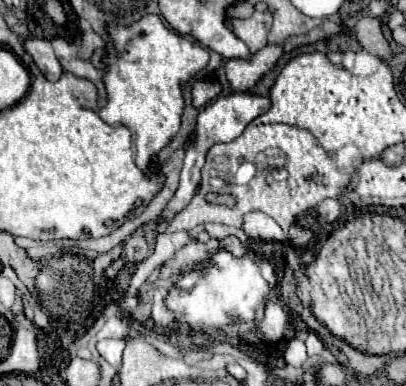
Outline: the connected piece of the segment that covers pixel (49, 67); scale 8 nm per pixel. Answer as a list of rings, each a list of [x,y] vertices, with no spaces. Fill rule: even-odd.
[[[28,38],[24,42],[24,50],[32,56],[34,64],[40,68],[40,72],[44,72],[44,76],[50,80],[50,82],[56,82],[62,74],[62,66],[52,50],[52,44],[50,40],[40,40],[40,38]]]

